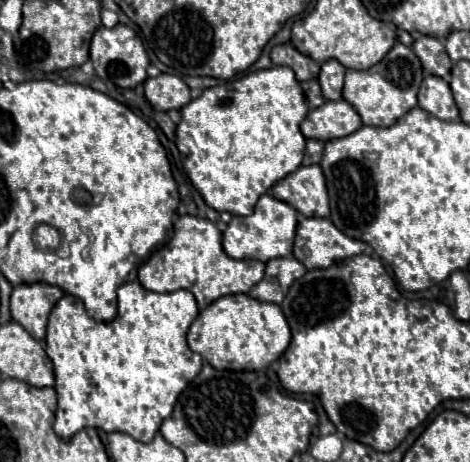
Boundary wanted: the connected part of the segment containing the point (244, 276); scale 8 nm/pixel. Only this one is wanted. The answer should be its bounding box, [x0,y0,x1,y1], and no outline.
[138,215,264,309]

